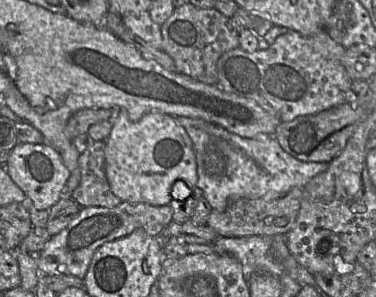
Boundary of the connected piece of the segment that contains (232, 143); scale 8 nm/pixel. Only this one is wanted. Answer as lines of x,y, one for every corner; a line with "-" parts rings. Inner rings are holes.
173,116
190,137
197,164
197,186
208,200
212,209
222,212
232,197
249,199
262,198
270,201
293,188
303,188
314,176
324,172
327,162
301,161
282,149
273,135
257,135
252,138
241,137
225,128
198,118

